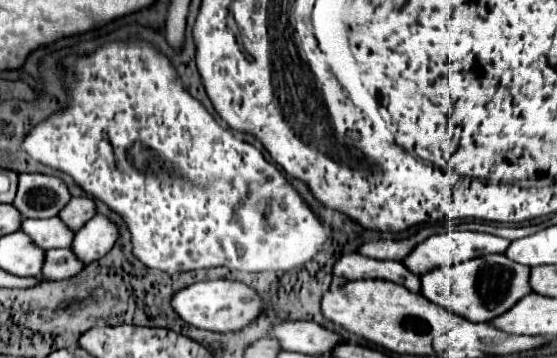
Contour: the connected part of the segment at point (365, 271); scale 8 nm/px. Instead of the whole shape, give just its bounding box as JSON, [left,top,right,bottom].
[333,252,421,292]

